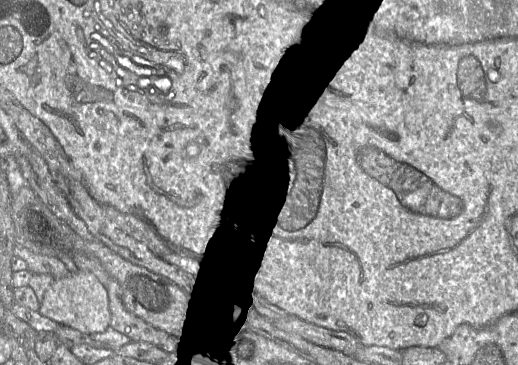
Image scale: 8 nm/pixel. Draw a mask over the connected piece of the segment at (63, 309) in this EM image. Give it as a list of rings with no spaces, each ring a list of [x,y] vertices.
[[[80,269],[54,280],[46,290],[38,312],[60,325],[72,327],[89,335],[104,332],[111,322],[106,288],[93,273]]]

